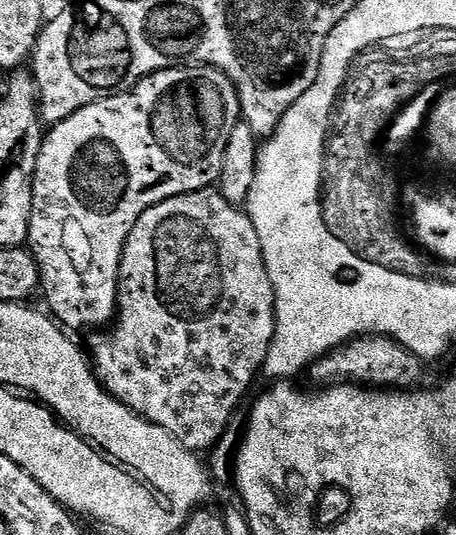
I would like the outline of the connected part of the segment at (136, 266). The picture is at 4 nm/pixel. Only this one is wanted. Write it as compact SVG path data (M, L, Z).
M218 188L198 189L185 195L177 195L157 203L137 219L133 231L123 248L123 258L119 264L119 304L117 316L106 331L90 334L91 349L89 360L95 370L95 378L103 385L103 390L111 397L116 397L125 407L129 407L138 417L169 431L173 439L181 442L192 451L210 450L228 430L231 416L251 389L255 376L260 376L269 347L275 334L275 292L265 267L265 255L261 251L261 239L257 239L257 227L253 227L251 216L240 206L229 203L220 195Z

